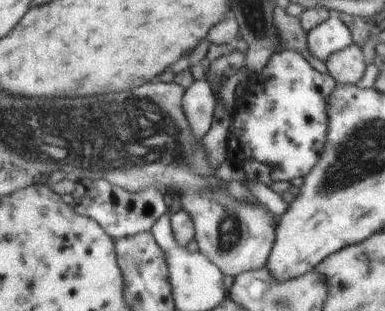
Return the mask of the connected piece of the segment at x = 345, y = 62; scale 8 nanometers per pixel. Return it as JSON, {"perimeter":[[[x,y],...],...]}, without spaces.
{"perimeter":[[[354,43],[332,53],[325,61],[326,73],[339,84],[358,84],[364,73],[362,51]]]}

